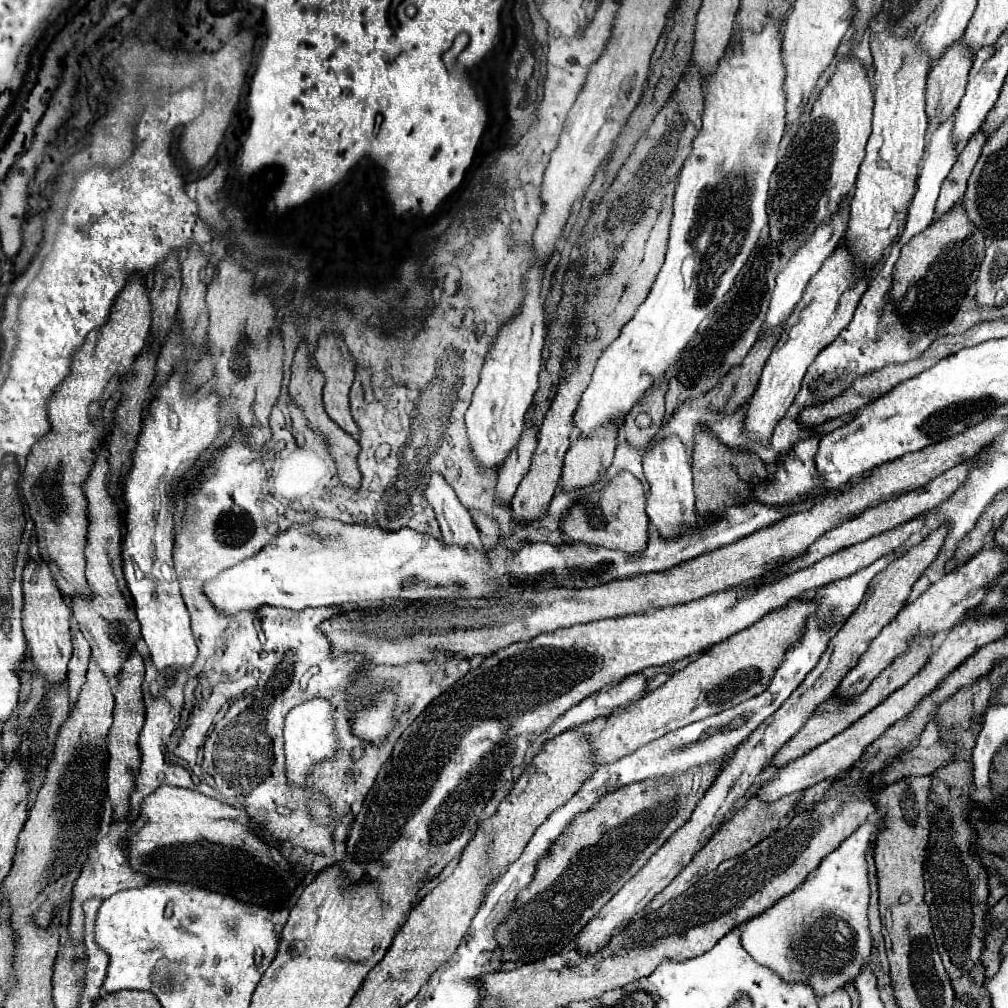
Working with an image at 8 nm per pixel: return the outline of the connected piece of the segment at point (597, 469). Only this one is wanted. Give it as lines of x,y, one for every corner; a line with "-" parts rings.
603,431
603,435
595,435
595,439
575,439
565,455
559,489
569,493
601,481
613,463
615,447
617,439
611,431

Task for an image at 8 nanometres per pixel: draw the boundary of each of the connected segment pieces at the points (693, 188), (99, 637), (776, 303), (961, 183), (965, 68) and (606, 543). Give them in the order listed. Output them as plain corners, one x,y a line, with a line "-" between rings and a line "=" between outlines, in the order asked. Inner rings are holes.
767,23
759,35
745,31
739,47
729,47
729,53
719,61
717,71
705,83
703,127
695,137
691,157
681,169
671,219
671,237
665,263
633,319
623,325
621,335
603,351
595,365
589,387
575,411
575,427
579,437
589,437
601,427
615,425
617,433
625,425
631,409
655,387
675,365
679,353
695,337
699,325
707,321
725,293
733,287
739,271
753,253
761,229
767,225
767,191
769,177
777,165
777,149
785,129
783,111
783,63
779,55
779,25
=
101,449
97,463
91,471
91,477
85,483
85,493
89,499
89,537
87,537
87,579
93,589
93,599
85,601
81,597
73,597
73,615
79,623
81,633
91,643
93,659
103,669
105,677
111,683
117,683
119,671
123,663
129,659
131,649
135,649
137,639
141,639
141,627
135,615
135,603
127,589
127,581
123,575
123,559
121,559
121,519
111,503
111,497
105,487
105,477
109,471
107,451
-
95,579
95,581
93,581
-
125,593
129,593
129,603
-
125,649
125,655
123,655
=
847,203
843,205
843,211
839,211
839,215
835,215
835,219
831,219
831,223
823,223
823,227
819,227
819,231
815,231
815,235
811,235
811,241
807,241
787,263
787,267
777,275
777,285
771,297
771,305
769,305
769,313
765,317
765,323
759,331
761,337
767,337
769,331
783,327
783,323
789,319
789,315
793,313
793,309
797,307
807,283
811,281
811,277
821,269
821,265
825,263
825,259
829,259
833,255
833,251
839,245
839,239
843,239
843,227
847,227
=
979,131
979,133
975,133
975,139
971,139
967,143
967,147
959,153
957,163
953,165
951,173
947,175
947,179
941,185
941,193
939,193
937,207
935,207
935,217
947,215
955,207
955,203
959,203
959,199
963,197
965,187
967,187
967,179
969,179
979,155
981,155
983,143
985,143
985,139
983,139
983,133
=
955,43
935,67
931,67
927,75
927,89
925,89
925,113
929,123
947,121
959,105
959,99
965,93
967,75
971,69
971,61
963,55
963,47
=
619,473
605,489
577,501
571,515
565,519
563,531
569,541
583,541
589,547
607,547
627,555
639,555
649,543
649,519
645,505
647,495
639,479
635,479
631,473

